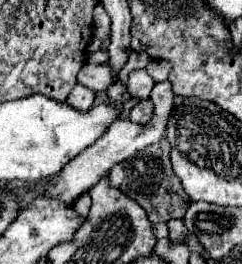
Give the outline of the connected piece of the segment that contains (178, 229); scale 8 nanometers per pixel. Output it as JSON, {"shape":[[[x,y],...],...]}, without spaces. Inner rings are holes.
{"shape":[[[171,219],[167,222],[169,228],[169,239],[170,241],[183,243],[188,235],[182,219]]]}

